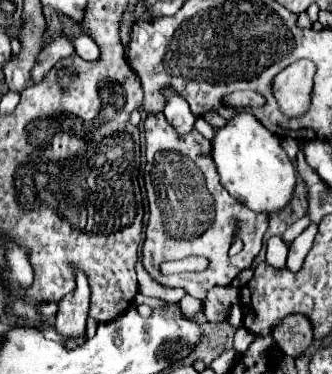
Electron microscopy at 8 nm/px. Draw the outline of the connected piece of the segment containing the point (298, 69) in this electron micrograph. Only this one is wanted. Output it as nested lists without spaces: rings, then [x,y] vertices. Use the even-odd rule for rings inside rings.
[[[300,59],[296,63],[290,63],[274,77],[274,97],[284,115],[298,117],[308,109],[314,75],[314,63],[308,59]]]

